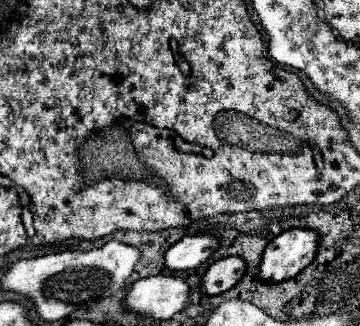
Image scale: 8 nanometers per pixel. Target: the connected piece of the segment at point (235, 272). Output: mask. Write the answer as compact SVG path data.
M224 257L214 261L200 281L200 291L210 297L228 291L242 277L244 267L244 261L238 257Z

